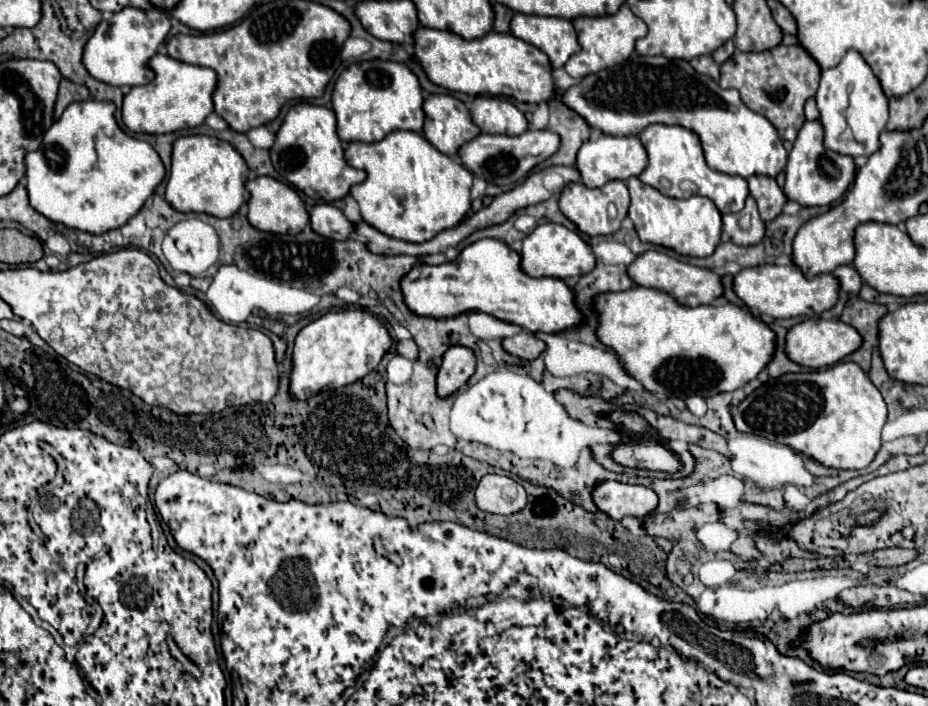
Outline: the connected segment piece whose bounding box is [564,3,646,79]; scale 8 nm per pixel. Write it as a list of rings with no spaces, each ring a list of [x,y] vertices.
[[[626,3],[612,15],[576,17],[576,19],[572,19],[572,23],[574,23],[574,29],[578,33],[578,43],[580,43],[582,51],[572,55],[568,59],[568,63],[564,65],[564,69],[574,79],[582,79],[584,75],[588,75],[592,71],[600,71],[604,67],[612,67],[616,63],[622,63],[634,51],[636,39],[646,35],[646,23],[640,17],[636,17]]]

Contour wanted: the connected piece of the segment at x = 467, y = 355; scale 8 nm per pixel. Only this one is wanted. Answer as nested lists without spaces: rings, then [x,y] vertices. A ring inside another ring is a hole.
[[[450,347],[444,355],[436,377],[436,393],[438,397],[448,397],[458,391],[472,377],[476,367],[476,359],[468,347]]]

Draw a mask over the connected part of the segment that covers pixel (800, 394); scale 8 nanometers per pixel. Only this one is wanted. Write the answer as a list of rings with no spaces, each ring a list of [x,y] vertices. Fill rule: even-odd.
[[[842,361],[820,371],[786,373],[752,391],[734,411],[734,425],[742,433],[754,433],[784,443],[828,469],[864,469],[880,449],[880,431],[886,423],[886,403],[868,375],[856,363]]]

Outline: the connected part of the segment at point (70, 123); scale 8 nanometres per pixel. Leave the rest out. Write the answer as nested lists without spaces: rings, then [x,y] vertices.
[[[94,99],[84,103],[70,103],[62,117],[46,131],[40,149],[24,157],[30,207],[52,223],[62,223],[92,235],[118,229],[142,209],[144,201],[164,179],[164,165],[158,153],[146,141],[138,141],[126,135],[114,119],[114,109],[116,107],[112,103],[100,103]]]

